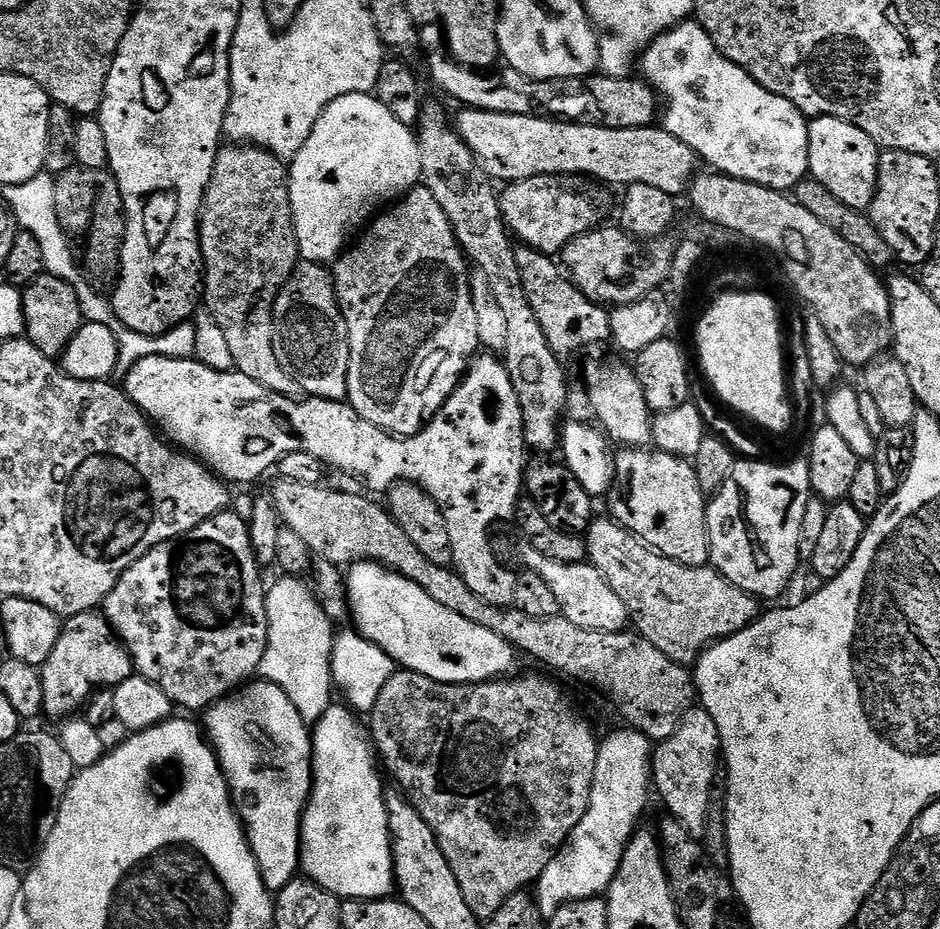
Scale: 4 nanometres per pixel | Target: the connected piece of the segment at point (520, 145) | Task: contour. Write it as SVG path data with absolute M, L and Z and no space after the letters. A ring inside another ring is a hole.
M464 108L457 116L454 116L454 127L456 133L470 146L470 150L475 154L476 160L480 164L480 169L484 171L493 181L511 182L513 180L525 180L526 178L538 178L539 176L555 176L557 178L568 178L564 176L593 176L596 180L605 180L608 184L641 184L642 186L655 186L656 189L664 191L666 194L680 198L687 193L691 183L698 175L698 157L686 142L678 142L674 134L667 132L663 126L653 126L650 128L607 128L606 126L590 126L589 124L568 124L564 120L549 120L546 116L523 116L522 114L494 114L481 108Z

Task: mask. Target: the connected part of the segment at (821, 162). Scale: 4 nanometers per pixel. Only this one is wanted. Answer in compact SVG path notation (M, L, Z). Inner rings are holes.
M818 116L808 126L808 170L811 179L822 182L834 198L854 210L867 213L878 186L881 149L858 126L833 116Z

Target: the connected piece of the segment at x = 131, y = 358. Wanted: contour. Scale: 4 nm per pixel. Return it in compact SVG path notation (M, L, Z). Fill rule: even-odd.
M41 174L30 178L30 182L25 184L13 184L5 187L2 195L16 211L21 229L34 234L34 238L38 238L38 242L41 243L42 258L47 275L57 276L66 282L70 282L70 286L74 286L74 294L78 294L78 302L82 306L85 321L89 324L106 326L116 336L118 354L120 355L119 367L124 370L133 368L135 364L142 362L142 358L150 358L151 356L165 356L166 358L178 358L179 360L195 357L195 323L176 324L168 332L163 332L161 336L138 334L127 328L116 317L116 311L112 309L109 297L107 295L99 296L98 293L100 292L94 287L93 281L88 278L84 280L79 266L76 265L75 258L72 257L73 245L64 236L62 226L58 222L58 216L55 214L55 184L55 179L51 175Z

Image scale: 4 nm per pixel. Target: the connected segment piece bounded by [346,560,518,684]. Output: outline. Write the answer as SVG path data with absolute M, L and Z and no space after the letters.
M359 560L347 569L348 610L355 631L370 642L374 642L390 658L395 660L401 669L417 672L439 684L483 684L486 680L499 680L507 677L508 672L516 664L518 653L511 648L494 630L486 630L486 626L478 626L462 618L462 614L454 614L454 610L446 610L439 602L434 602L422 586L410 582L402 574L392 572L389 568L375 564L373 560Z

